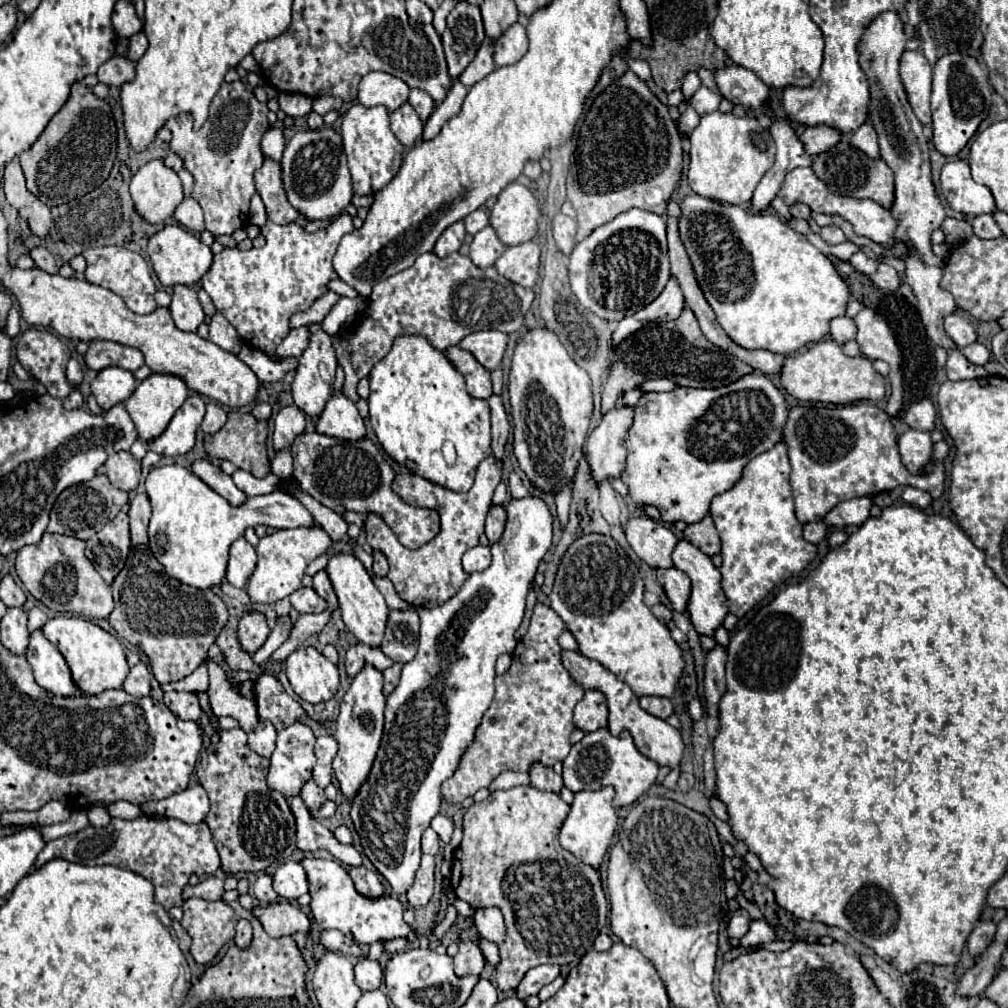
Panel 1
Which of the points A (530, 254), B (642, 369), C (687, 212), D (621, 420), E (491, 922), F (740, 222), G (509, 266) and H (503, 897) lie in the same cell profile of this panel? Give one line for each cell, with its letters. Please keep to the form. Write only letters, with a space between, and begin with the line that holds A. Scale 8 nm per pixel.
A G
B
C F
D
E
H

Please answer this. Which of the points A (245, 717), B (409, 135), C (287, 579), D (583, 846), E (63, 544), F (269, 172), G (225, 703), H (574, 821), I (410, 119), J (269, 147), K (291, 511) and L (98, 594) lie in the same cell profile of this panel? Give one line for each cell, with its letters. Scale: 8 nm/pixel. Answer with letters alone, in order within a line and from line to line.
A G
B I
C
D H
E L
F
J
K

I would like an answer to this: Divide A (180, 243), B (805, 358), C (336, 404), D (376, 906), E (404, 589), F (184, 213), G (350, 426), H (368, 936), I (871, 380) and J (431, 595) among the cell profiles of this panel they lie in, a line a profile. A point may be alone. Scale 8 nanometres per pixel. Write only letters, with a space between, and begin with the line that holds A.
A
B I
C G
D H
E J
F

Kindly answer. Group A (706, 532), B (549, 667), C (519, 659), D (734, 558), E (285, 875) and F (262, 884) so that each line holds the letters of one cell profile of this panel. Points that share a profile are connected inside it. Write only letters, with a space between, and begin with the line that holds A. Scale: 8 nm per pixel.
A
B C
D
E
F

